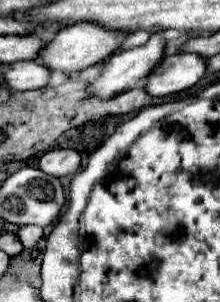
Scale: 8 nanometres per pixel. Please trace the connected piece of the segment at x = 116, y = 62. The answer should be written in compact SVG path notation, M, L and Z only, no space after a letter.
M156 32L146 44L112 54L110 62L104 66L100 78L96 80L92 94L100 98L112 98L120 92L136 88L136 82L146 78L164 58L164 48L166 38Z

